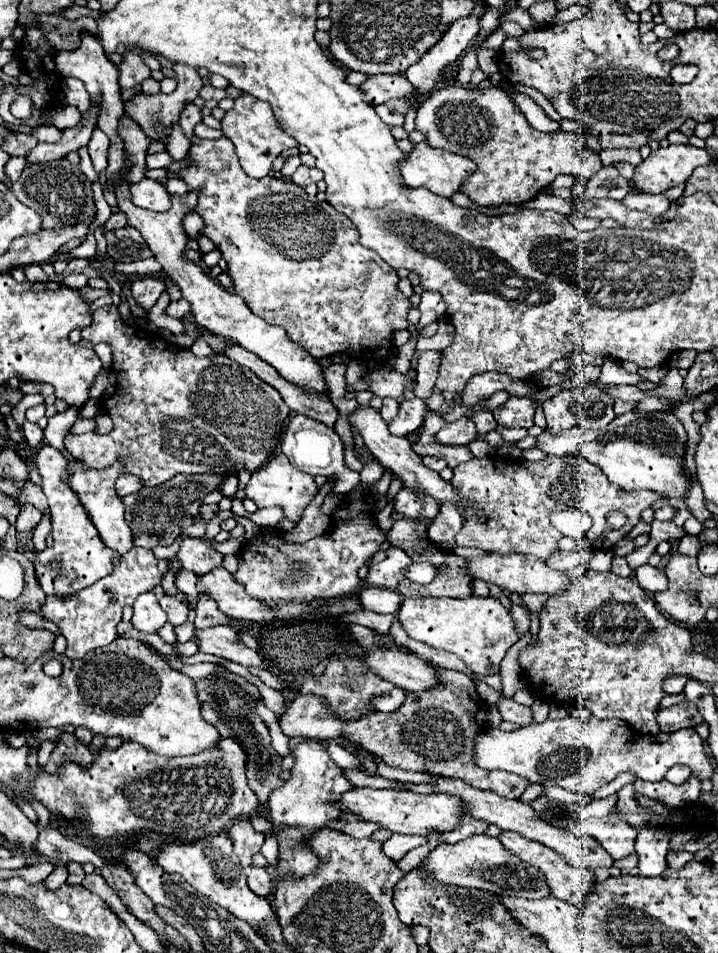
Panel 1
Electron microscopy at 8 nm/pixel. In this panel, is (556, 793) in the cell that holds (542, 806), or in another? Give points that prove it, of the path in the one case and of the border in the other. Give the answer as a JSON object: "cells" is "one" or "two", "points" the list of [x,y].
{"cells":"two","points":[[543,794],[546,797],[548,797],[549,800],[552,801],[560,801],[560,803],[567,804],[580,802],[584,806]]}

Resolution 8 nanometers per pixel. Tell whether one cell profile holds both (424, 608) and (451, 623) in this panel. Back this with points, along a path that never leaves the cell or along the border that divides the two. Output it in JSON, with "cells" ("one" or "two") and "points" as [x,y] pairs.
{"cells":"one","points":[[436,617]]}

